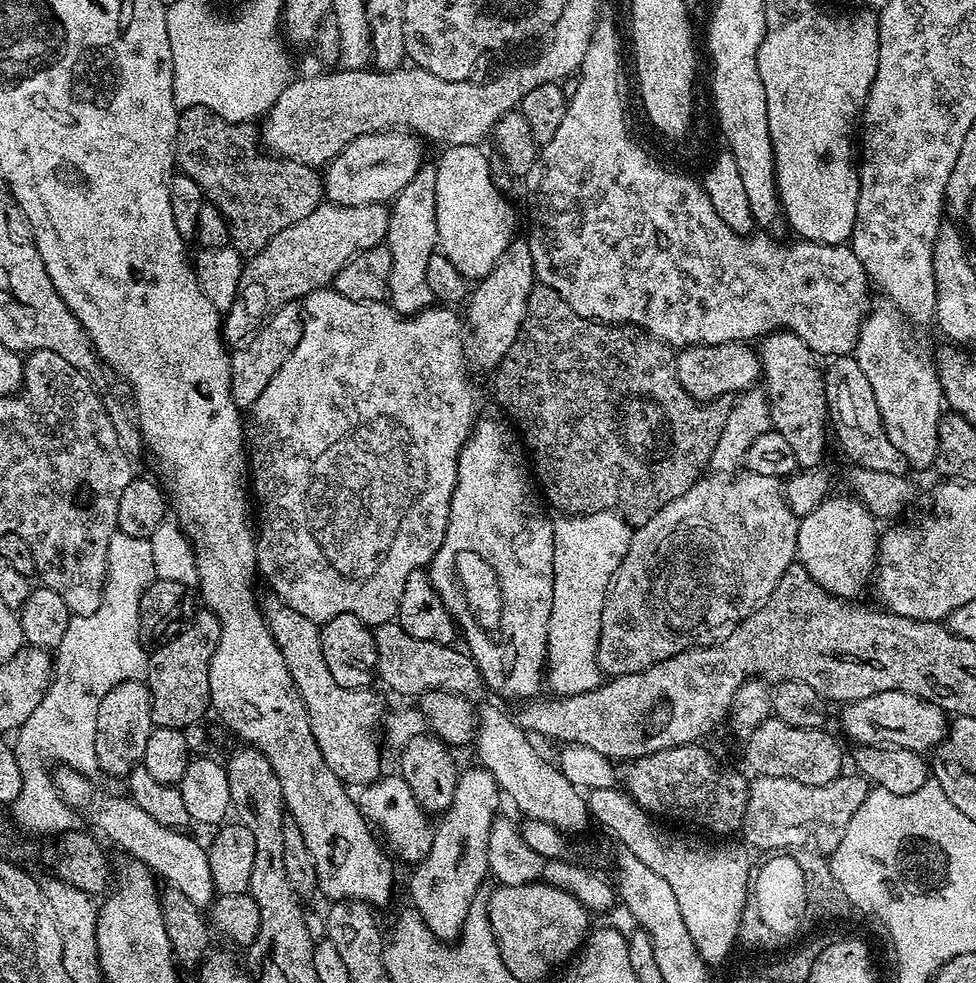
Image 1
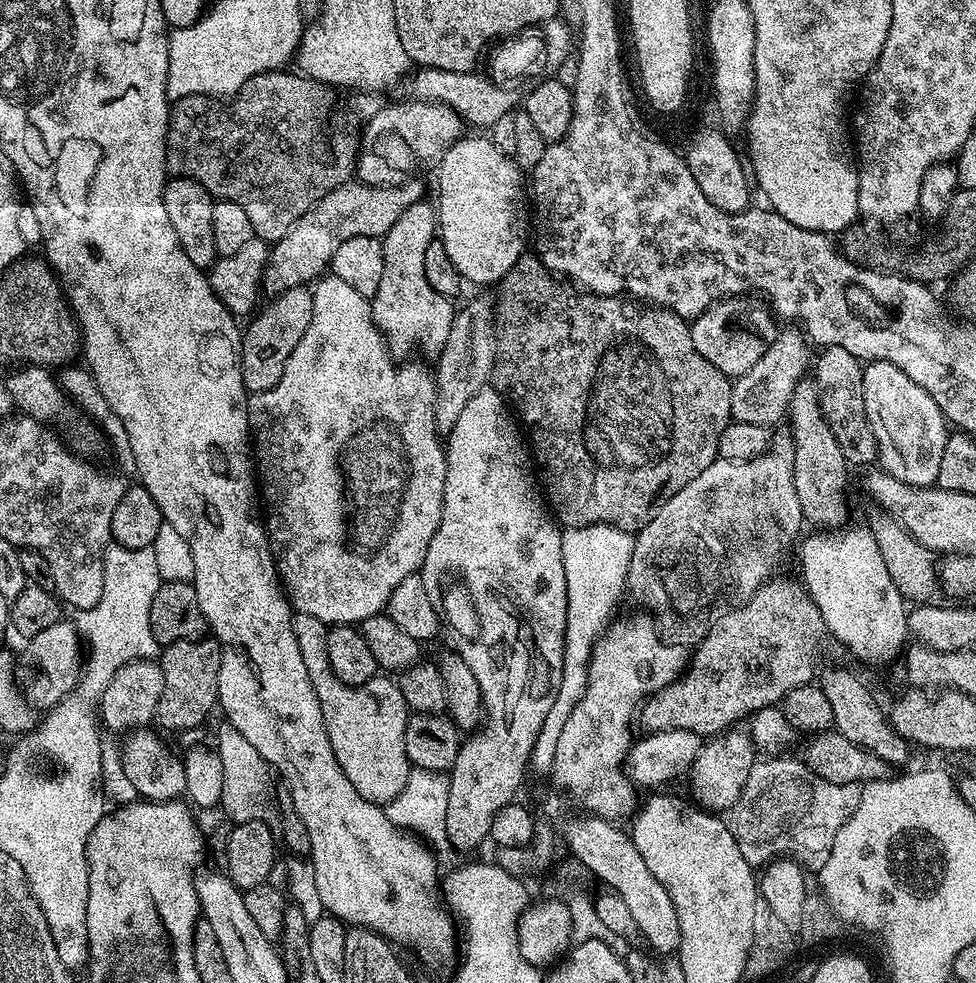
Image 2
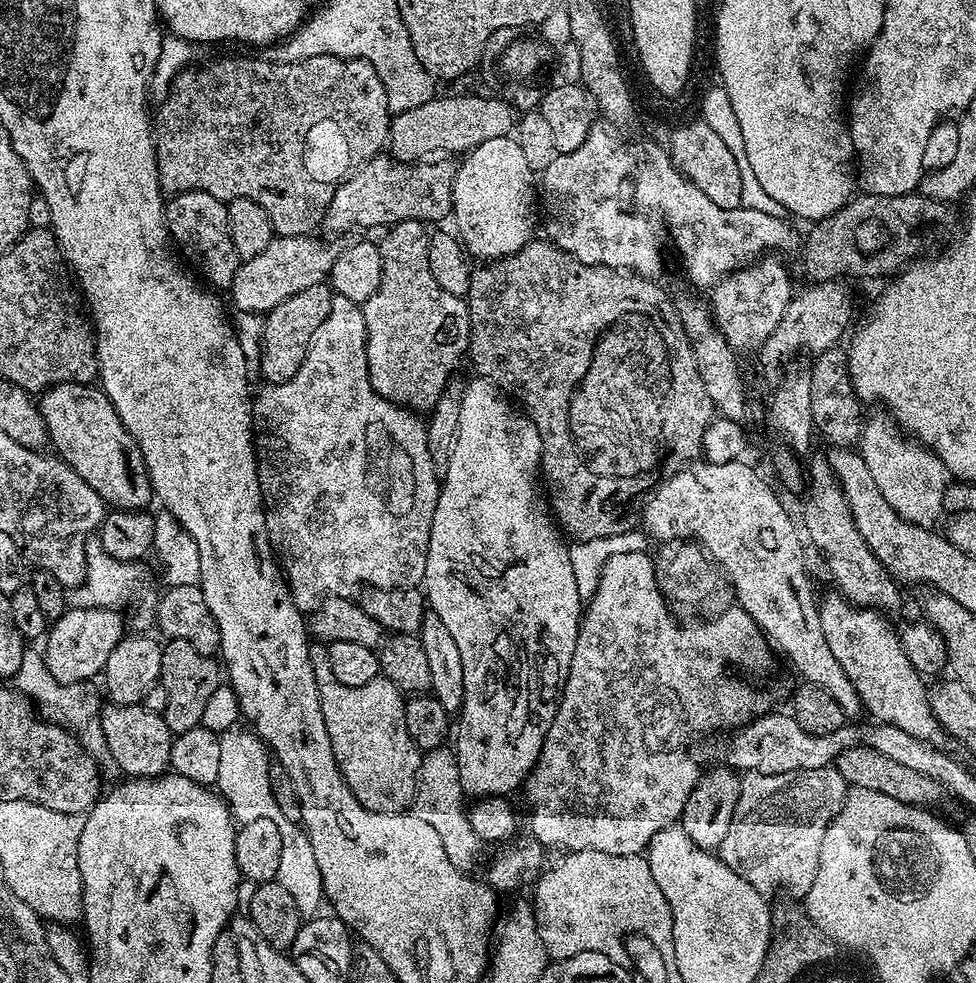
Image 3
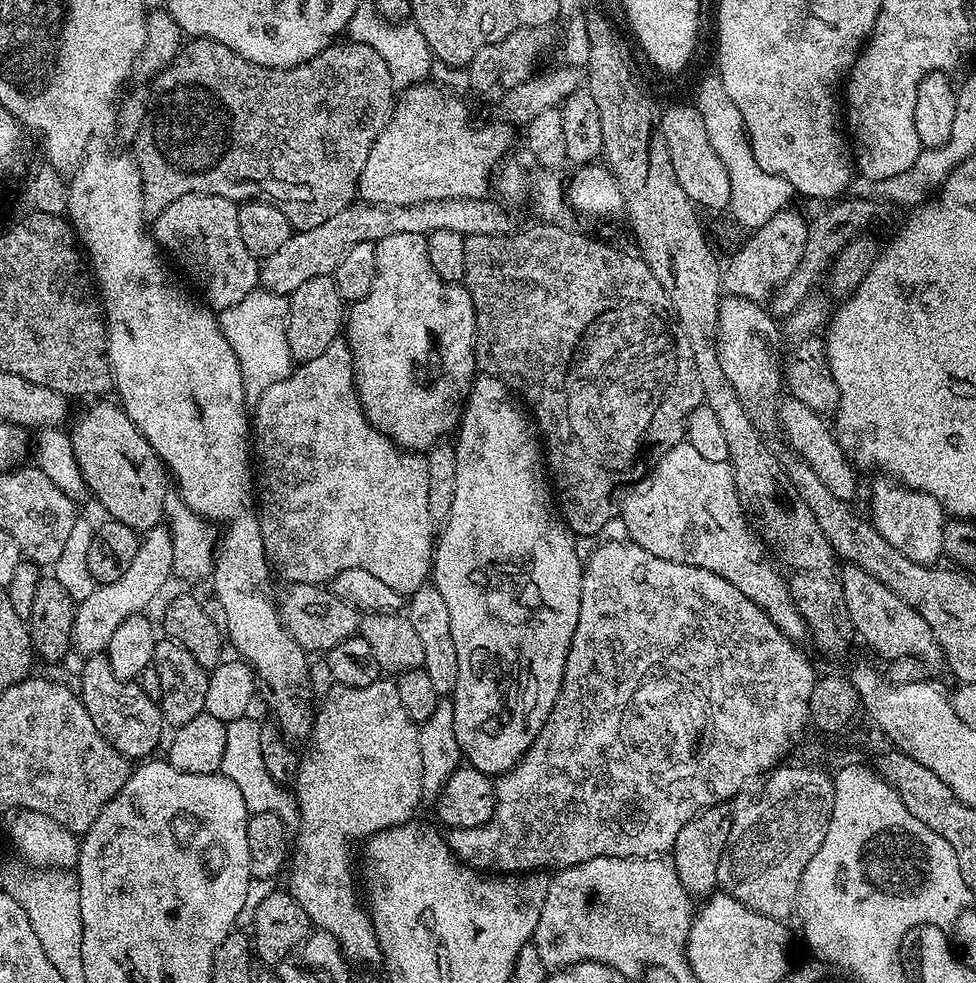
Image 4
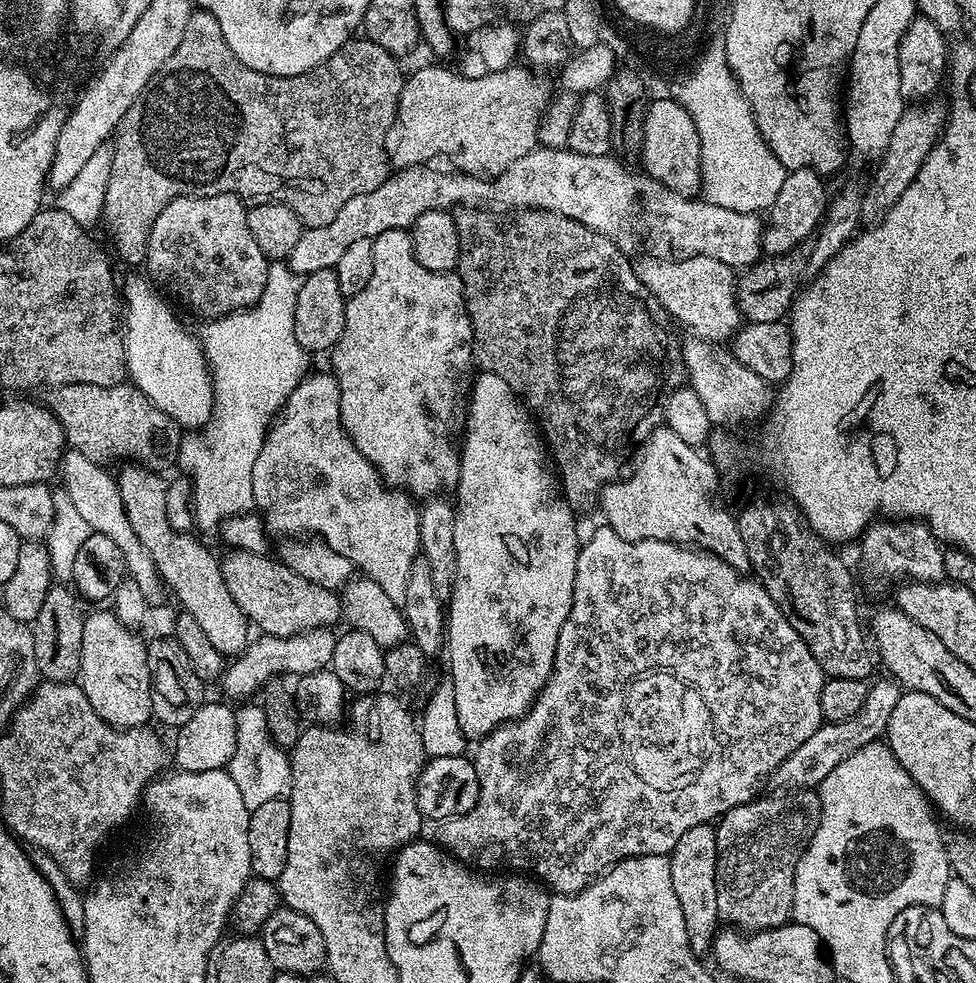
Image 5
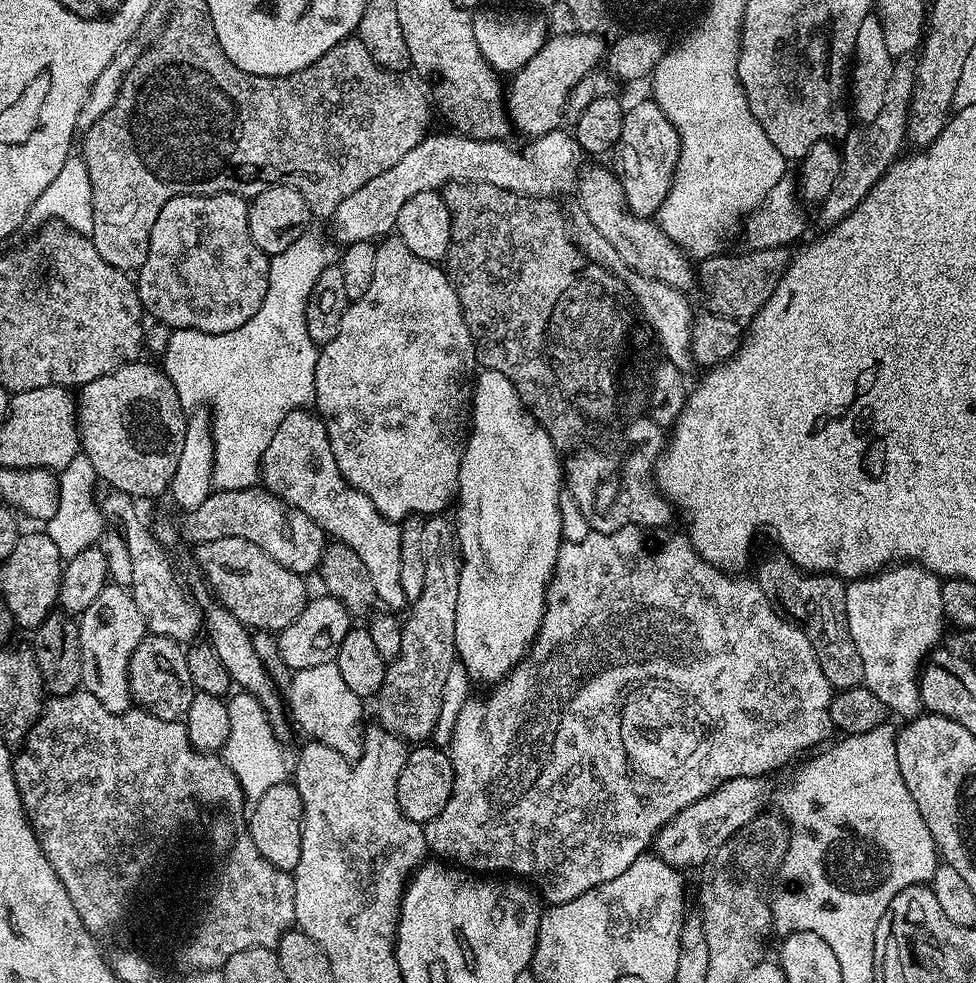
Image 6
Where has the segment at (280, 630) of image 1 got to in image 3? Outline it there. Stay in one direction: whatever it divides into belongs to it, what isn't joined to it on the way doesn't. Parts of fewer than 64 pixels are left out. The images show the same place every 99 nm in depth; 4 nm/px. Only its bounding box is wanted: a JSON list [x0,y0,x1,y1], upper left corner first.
[308,642,422,812]

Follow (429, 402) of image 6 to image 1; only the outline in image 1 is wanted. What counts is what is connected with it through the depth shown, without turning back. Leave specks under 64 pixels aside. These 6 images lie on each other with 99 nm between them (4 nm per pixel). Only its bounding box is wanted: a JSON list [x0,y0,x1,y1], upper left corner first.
[386,162,438,314]

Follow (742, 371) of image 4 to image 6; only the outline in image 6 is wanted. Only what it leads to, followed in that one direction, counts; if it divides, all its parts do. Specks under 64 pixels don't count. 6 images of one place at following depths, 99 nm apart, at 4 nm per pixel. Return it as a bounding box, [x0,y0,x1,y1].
[578,168,694,290]

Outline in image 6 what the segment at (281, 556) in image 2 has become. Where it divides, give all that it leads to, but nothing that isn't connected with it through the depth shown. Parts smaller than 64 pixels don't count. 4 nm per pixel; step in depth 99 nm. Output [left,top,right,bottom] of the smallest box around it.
[260,410,405,609]

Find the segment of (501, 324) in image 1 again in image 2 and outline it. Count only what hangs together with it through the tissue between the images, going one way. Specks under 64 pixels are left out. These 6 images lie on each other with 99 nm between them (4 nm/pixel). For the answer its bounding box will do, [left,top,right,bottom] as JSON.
[434,296,498,434]

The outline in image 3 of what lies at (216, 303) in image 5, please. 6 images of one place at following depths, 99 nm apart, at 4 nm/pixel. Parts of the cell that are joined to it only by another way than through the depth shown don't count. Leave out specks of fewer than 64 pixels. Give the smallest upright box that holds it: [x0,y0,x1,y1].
[166,192,242,289]

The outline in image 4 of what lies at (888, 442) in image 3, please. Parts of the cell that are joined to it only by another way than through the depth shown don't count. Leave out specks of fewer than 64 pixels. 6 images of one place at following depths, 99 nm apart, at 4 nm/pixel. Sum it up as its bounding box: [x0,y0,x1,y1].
[872,478,946,565]

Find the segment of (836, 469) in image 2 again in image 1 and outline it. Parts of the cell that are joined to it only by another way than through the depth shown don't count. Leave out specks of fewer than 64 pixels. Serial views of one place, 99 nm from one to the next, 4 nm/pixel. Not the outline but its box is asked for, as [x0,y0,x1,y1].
[758,330,830,470]

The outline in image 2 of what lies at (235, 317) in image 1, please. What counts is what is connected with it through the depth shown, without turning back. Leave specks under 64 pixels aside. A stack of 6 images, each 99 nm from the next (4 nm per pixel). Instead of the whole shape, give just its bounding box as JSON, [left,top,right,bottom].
[262,178,425,297]

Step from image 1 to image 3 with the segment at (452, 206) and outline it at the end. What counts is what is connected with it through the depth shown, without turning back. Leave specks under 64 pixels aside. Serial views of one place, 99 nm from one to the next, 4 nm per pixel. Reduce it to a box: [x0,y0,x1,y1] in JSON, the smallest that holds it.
[452,137,540,260]

